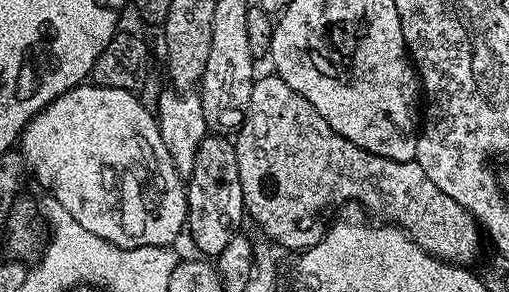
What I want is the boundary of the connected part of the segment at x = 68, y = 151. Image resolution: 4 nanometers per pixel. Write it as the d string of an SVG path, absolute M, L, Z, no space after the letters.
M83 82L78 85L77 88L68 90L64 94L60 94L60 98L53 100L51 104L47 106L44 110L40 110L34 117L32 117L26 124L26 128L23 130L20 137L20 151L23 160L26 162L27 169L32 173L34 171L34 176L38 179L38 184L42 188L49 192L49 195L56 198L56 202L60 202L60 206L64 206L64 210L68 210L68 214L72 214L72 218L76 218L76 222L80 222L80 226L84 226L84 230L89 230L91 234L96 234L96 238L104 238L104 242L112 242L116 246L121 248L139 248L140 246L160 246L161 248L173 245L174 239L178 236L178 231L183 231L186 222L186 185L184 183L183 177L178 175L176 166L172 162L172 158L168 154L168 149L164 146L164 138L160 138L160 130L158 129L158 121L156 119L155 113L150 112L145 108L147 105L143 103L141 99L137 100L137 95L134 92L129 92L128 90L116 90L115 88L109 88L108 86L100 86L99 84L93 82Z

